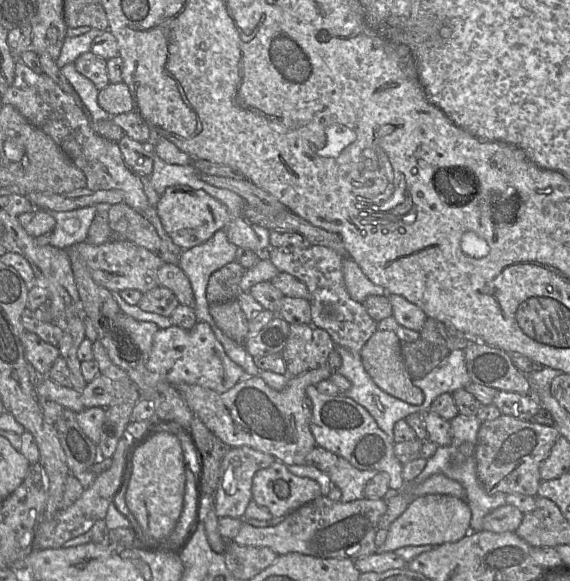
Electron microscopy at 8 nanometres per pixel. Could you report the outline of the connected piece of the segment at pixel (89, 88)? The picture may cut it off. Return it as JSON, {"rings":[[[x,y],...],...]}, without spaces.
{"rings":[[[74,63],[66,64],[61,70],[77,91],[93,122],[106,120],[113,116],[101,108],[97,99],[99,90],[90,79],[77,71]]]}

